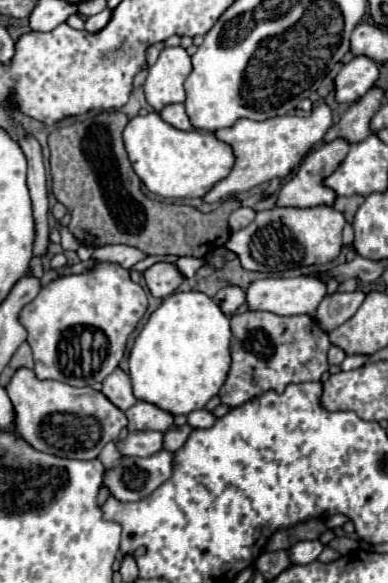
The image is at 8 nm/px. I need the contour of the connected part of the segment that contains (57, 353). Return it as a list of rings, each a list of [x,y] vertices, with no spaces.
[[[95,263],[85,273],[61,275],[47,283],[39,295],[21,309],[19,321],[27,331],[27,343],[33,351],[35,375],[39,379],[55,379],[73,387],[87,387],[103,381],[119,365],[127,339],[147,311],[147,295],[141,285],[133,283],[129,271],[117,263]]]

